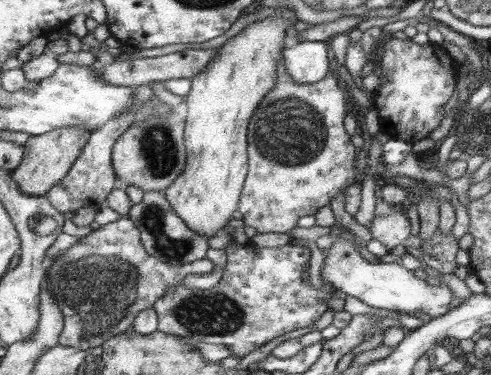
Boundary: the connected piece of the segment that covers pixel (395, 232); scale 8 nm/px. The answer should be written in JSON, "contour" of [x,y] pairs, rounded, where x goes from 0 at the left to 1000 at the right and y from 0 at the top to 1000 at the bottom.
{"contour":[[[802,552],[792,573],[764,576],[749,613],[758,621],[758,632],[786,653],[796,675],[809,653],[827,648],[837,621],[837,597],[825,557]]]}

